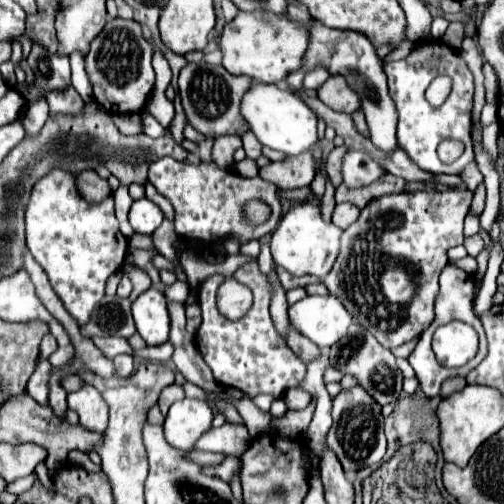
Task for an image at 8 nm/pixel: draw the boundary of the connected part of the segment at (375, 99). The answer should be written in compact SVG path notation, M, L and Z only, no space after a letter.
M315 20L313 28L311 28L309 50L305 54L305 64L303 64L301 70L291 72L291 76L285 78L287 86L293 88L293 90L301 90L303 76L309 70L313 70L317 64L323 64L329 70L329 74L333 74L333 76L339 74L339 76L347 78L349 86L361 96L361 108L365 112L373 144L379 150L385 150L385 152L395 150L397 148L397 138L395 138L397 110L395 110L395 104L393 104L393 100L389 98L389 92L387 92L387 78L383 74L381 60L377 58L377 52L373 48L373 44L369 42L369 38L361 36L355 30L333 30L333 28L327 28L327 26L323 26L321 22Z

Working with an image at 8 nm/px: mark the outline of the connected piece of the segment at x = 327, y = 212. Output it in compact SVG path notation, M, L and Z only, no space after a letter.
M329 186L325 190L325 196L323 196L323 218L325 220L331 220L331 214L333 214L333 208L335 208L335 188Z

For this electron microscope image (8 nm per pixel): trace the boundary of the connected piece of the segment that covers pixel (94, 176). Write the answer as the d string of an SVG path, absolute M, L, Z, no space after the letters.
M83 170L77 174L75 186L87 202L101 202L111 194L107 180L103 180L95 170Z

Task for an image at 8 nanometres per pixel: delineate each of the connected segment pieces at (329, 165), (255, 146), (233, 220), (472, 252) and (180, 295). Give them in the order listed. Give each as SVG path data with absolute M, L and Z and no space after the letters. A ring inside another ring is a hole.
M345 146L333 148L327 162L325 162L325 176L331 180L331 184L337 188L341 184L341 158L345 154Z
M247 130L247 132L241 136L241 140L243 140L243 148L245 148L245 152L247 152L247 158L257 160L257 158L261 156L261 144L259 144L257 136L255 136L251 130Z
M159 158L149 165L149 182L163 194L175 208L175 232L181 238L193 240L221 240L225 236L235 240L257 240L271 234L281 220L281 198L279 188L259 176L243 178L233 170L223 170L215 162L201 162L199 166L179 162L175 158ZM247 200L263 200L271 206L271 218L259 228L251 228L241 222L241 210Z
M475 234L475 236L469 236L469 238L465 238L463 246L467 248L469 256L477 256L477 254L483 250L483 240L481 240L481 236L479 236L479 234Z
M175 282L175 284L171 284L171 286L161 284L159 288L161 288L163 294L167 296L167 300L175 300L175 302L185 302L187 292L189 292L189 288L187 288L185 282Z

